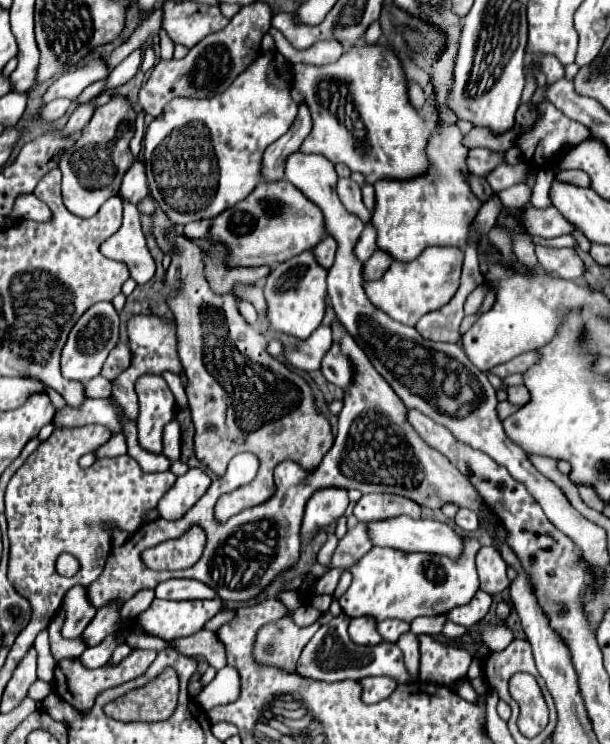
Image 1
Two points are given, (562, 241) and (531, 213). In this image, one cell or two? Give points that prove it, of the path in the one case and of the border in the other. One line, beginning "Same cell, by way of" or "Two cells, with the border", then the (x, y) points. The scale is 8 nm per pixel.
Two cells, with the border (531, 235), (551, 239), (554, 237), (559, 237), (563, 234), (571, 234)

